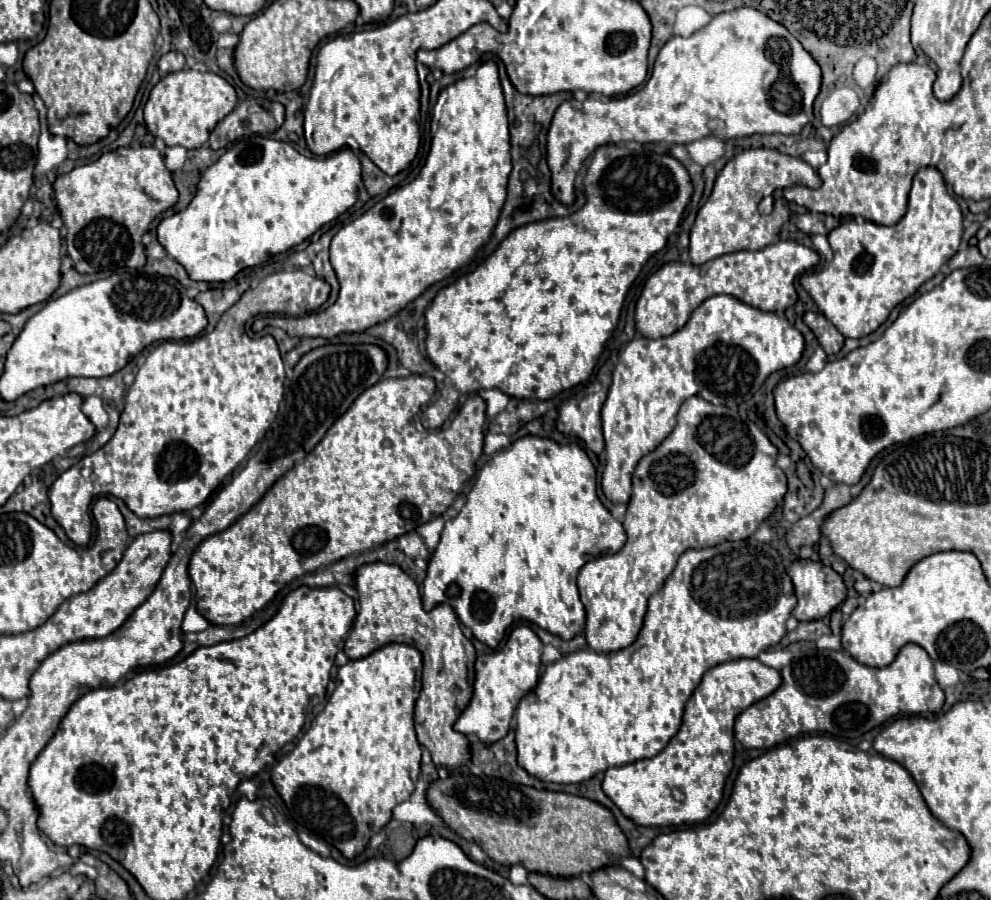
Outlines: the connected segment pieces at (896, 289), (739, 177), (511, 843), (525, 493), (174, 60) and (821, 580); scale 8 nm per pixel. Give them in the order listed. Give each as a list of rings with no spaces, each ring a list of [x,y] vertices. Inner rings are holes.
[[[925,167],[913,177],[907,213],[901,217],[899,223],[887,227],[871,221],[865,223],[849,221],[833,229],[827,235],[829,245],[835,253],[833,261],[823,271],[801,275],[799,283],[813,297],[821,313],[839,329],[843,337],[865,337],[873,333],[905,297],[915,293],[957,253],[961,235],[963,235],[963,215],[957,201],[949,195],[941,173],[935,167]]]
[[[749,149],[735,155],[717,175],[713,193],[709,201],[699,209],[697,219],[691,227],[691,243],[689,243],[691,261],[695,265],[703,265],[719,255],[751,249],[749,233],[759,223],[757,211],[759,201],[771,195],[775,189],[785,189],[793,185],[817,189],[821,185],[821,179],[817,177],[817,171],[811,165],[773,149]]]
[[[463,771],[457,775],[449,775],[445,779],[437,779],[427,789],[429,805],[449,823],[457,835],[467,841],[475,841],[493,861],[503,865],[523,865],[531,873],[545,873],[551,877],[579,877],[581,873],[593,873],[603,867],[617,867],[621,859],[631,855],[629,841],[621,827],[617,825],[613,813],[597,801],[555,793],[525,785],[507,783],[503,779],[477,777],[471,771]]]
[[[521,437],[517,439],[507,451],[501,451],[501,453],[495,453],[493,459],[489,459],[479,475],[477,475],[477,481],[473,485],[473,489],[469,491],[467,495],[467,503],[463,505],[463,509],[459,511],[457,517],[449,519],[441,531],[441,541],[437,545],[437,549],[433,551],[431,555],[431,561],[429,561],[429,567],[427,567],[427,577],[423,581],[423,609],[425,611],[431,611],[435,605],[439,603],[447,603],[453,607],[453,611],[457,613],[459,621],[469,627],[475,635],[475,639],[479,639],[481,643],[485,643],[487,647],[495,649],[501,639],[505,637],[507,629],[515,623],[515,621],[529,621],[529,623],[535,623],[539,625],[541,629],[569,641],[573,639],[575,635],[579,635],[583,629],[585,629],[585,609],[583,609],[583,603],[579,601],[579,593],[577,593],[577,573],[579,569],[587,563],[587,561],[593,561],[605,553],[617,553],[623,545],[625,545],[625,531],[623,531],[623,525],[619,521],[615,521],[611,517],[611,513],[603,507],[603,503],[599,501],[597,497],[597,491],[595,491],[595,467],[593,463],[589,461],[587,453],[577,445],[577,443],[569,443],[569,445],[557,445],[555,441],[551,439],[541,439],[541,437]]]
[[[169,51],[165,55],[161,55],[159,59],[159,71],[161,73],[173,73],[173,71],[181,71],[185,69],[185,57],[179,51]]]
[[[797,559],[787,567],[787,573],[793,581],[795,595],[797,595],[797,607],[793,609],[793,617],[797,621],[813,621],[829,615],[835,611],[847,595],[843,577],[829,565],[823,565],[821,561],[811,561],[811,559]]]

